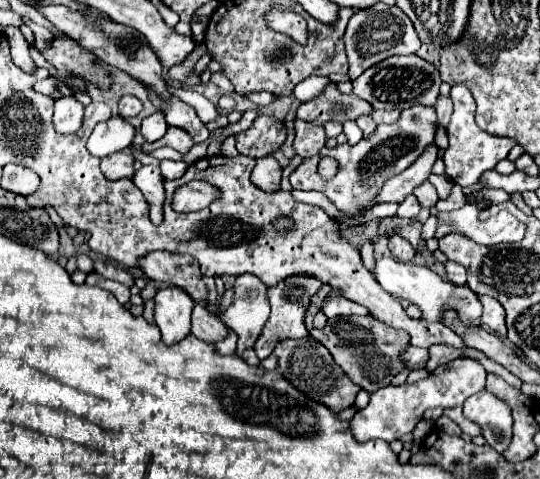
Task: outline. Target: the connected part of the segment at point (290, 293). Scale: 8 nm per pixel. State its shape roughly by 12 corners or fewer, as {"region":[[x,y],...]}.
{"region":[[287,277],[269,289],[271,315],[255,343],[263,361],[283,339],[307,337],[303,315],[323,283]]}

